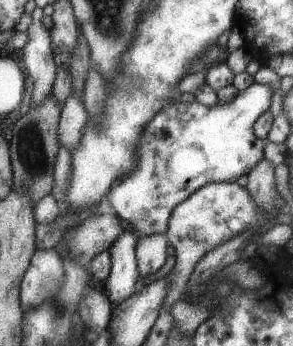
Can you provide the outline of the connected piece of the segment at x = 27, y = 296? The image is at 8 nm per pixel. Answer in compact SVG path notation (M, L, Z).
M36 249L20 284L23 309L39 305L56 292L62 282L62 263L53 249Z

